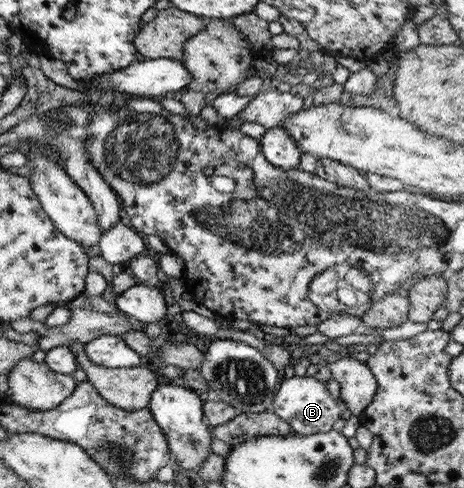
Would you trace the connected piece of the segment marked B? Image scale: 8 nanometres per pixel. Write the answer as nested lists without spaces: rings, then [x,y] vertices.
[[[310,376],[281,378],[271,402],[270,410],[291,426],[292,434],[309,435],[325,433],[331,430],[332,424],[340,418],[338,401],[326,390],[322,381]]]

